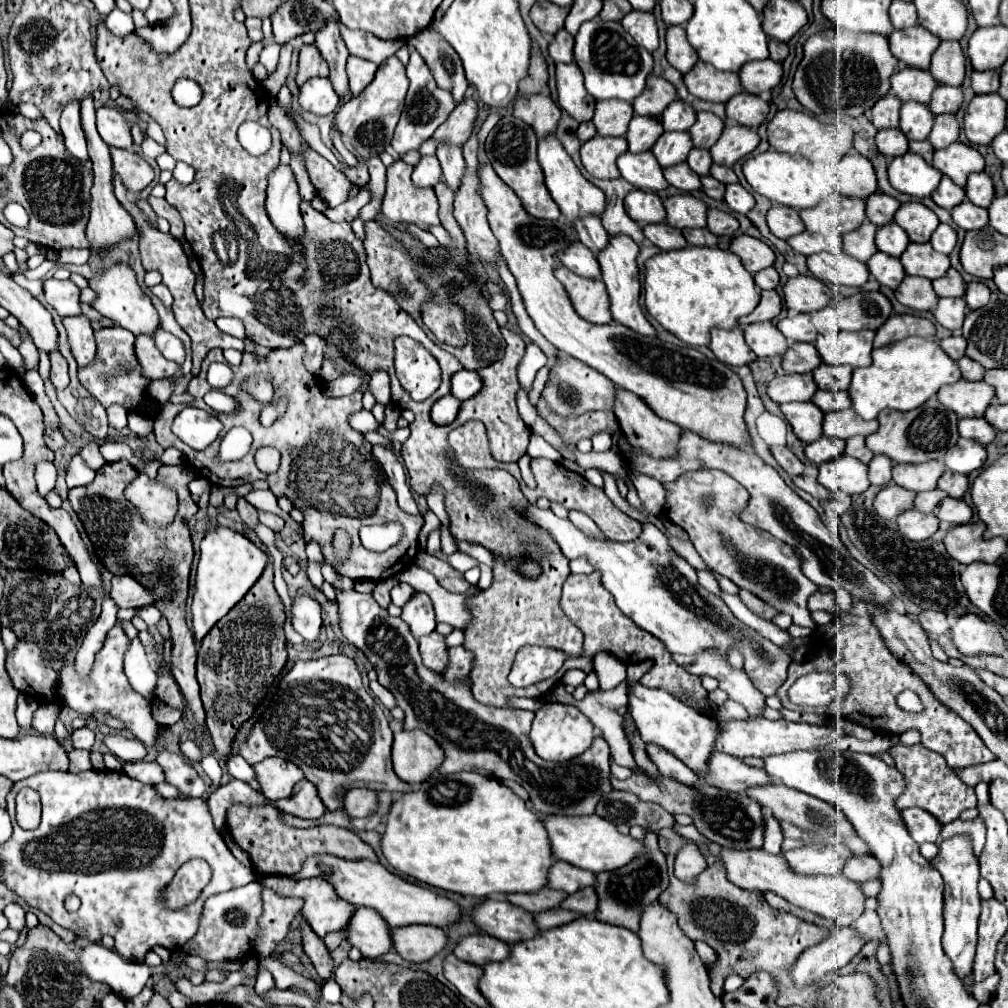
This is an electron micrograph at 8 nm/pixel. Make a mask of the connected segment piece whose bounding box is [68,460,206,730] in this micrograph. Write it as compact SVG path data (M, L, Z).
M118 460L104 464L92 484L72 488L68 498L72 502L74 512L84 522L84 528L90 540L96 546L96 554L112 574L132 574L144 588L150 590L154 596L154 606L164 614L170 624L172 632L172 660L170 670L176 678L188 708L194 714L194 720L202 730L204 724L204 708L200 700L200 688L196 680L196 644L192 638L190 628L186 626L186 598L188 598L188 578L190 566L194 558L192 538L188 520L194 518L198 512L196 502L190 498L188 484L196 478L196 470L188 464L182 466L160 466L158 482L166 484L168 488L176 490L178 494L178 514L172 524L168 526L148 526L140 516L136 516L136 508L124 498L126 486L138 476L138 470L128 460Z

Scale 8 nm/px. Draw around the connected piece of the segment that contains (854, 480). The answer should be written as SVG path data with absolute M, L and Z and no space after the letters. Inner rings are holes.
M840 454L838 458L820 464L818 482L826 486L830 492L842 490L850 496L860 494L870 486L868 466L864 466L860 460L848 454Z

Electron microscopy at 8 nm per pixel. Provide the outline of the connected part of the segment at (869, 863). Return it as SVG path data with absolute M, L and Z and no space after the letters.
M852 856L852 860L844 868L844 874L856 882L878 880L880 872L882 872L882 866L874 856Z

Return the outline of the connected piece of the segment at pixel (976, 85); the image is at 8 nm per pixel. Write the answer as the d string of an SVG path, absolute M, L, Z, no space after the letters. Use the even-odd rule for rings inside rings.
M996 70L988 72L972 72L972 88L976 94L990 94L998 92L1000 86L1000 76Z

